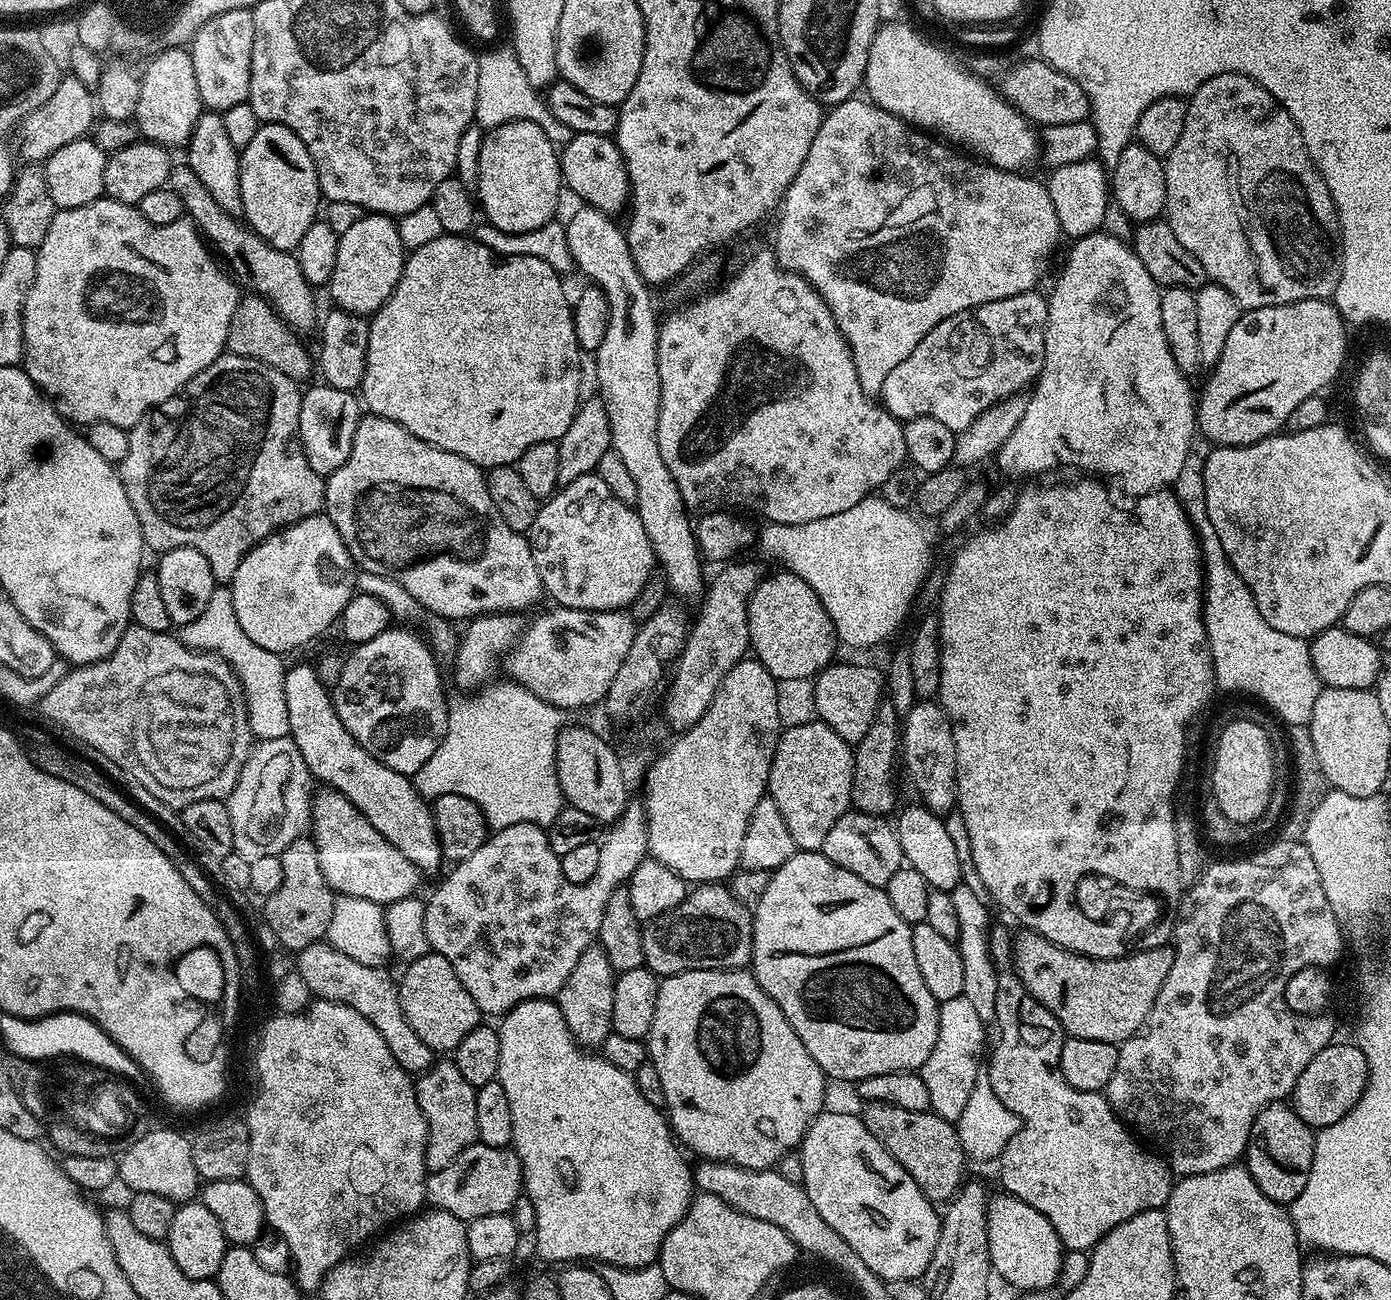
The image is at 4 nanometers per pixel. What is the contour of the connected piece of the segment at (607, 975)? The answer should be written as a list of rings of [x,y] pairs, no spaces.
[[[599,946],[587,948],[578,958],[578,966],[570,970],[570,978],[560,987],[554,999],[566,1018],[566,1026],[576,1043],[588,1050],[596,1050],[603,1045],[604,1039],[612,1031],[612,1007],[614,1006],[614,986],[616,976],[606,958],[606,950]]]

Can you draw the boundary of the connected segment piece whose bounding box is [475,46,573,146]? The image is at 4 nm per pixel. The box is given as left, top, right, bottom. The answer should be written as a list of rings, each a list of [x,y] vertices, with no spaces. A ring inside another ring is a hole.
[[[510,46],[492,48],[489,52],[480,52],[478,56],[478,98],[476,99],[475,123],[481,129],[497,128],[506,122],[515,120],[529,120],[534,122],[550,138],[550,142],[563,146],[570,142],[573,133],[570,126],[562,126],[554,114],[550,114],[547,103],[538,97],[538,89],[530,86],[530,78],[526,78],[518,58]]]

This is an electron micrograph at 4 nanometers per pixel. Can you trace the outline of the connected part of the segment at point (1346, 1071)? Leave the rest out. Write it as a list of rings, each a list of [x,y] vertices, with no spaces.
[[[1333,1042],[1318,1054],[1314,1054],[1310,1066],[1306,1066],[1302,1074],[1298,1074],[1298,1082],[1292,1091],[1290,1103],[1298,1118],[1302,1118],[1302,1122],[1306,1122],[1314,1130],[1319,1130],[1350,1114],[1358,1098],[1362,1098],[1367,1081],[1368,1067],[1362,1050],[1352,1042]]]

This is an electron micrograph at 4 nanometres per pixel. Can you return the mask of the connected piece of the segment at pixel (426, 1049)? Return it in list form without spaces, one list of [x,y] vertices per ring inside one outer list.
[[[327,942],[301,948],[295,956],[294,970],[302,978],[302,982],[306,982],[313,997],[350,1006],[350,1010],[358,1010],[358,1014],[362,1014],[362,1018],[366,1018],[366,1022],[370,1022],[370,1026],[374,1026],[374,1030],[382,1034],[386,1046],[390,1046],[390,1054],[394,1054],[394,1062],[398,1062],[402,1070],[406,1070],[409,1074],[423,1074],[432,1067],[433,1050],[430,1046],[426,1046],[426,1042],[422,1042],[422,1038],[418,1038],[418,1034],[414,1034],[410,1022],[406,1022],[400,1005],[397,981],[391,980],[383,967],[363,965],[357,959],[342,954]]]

